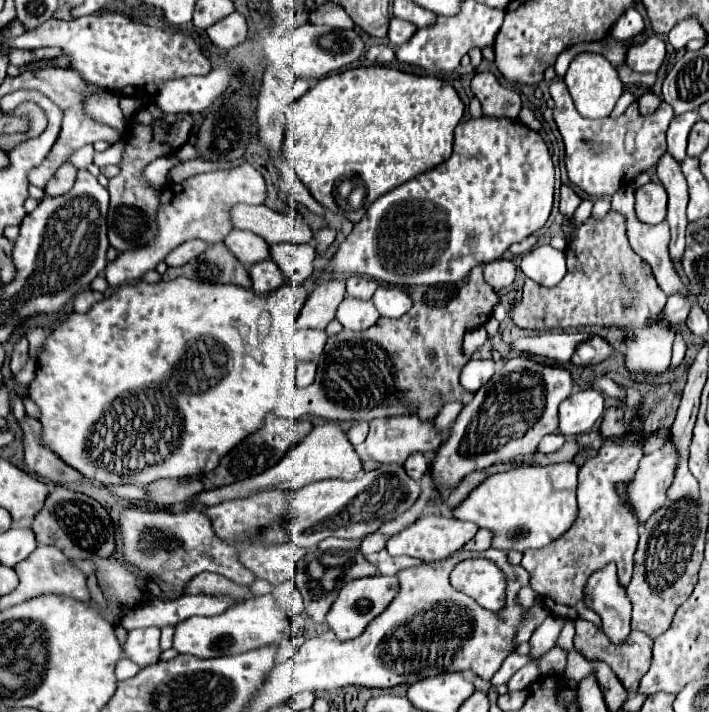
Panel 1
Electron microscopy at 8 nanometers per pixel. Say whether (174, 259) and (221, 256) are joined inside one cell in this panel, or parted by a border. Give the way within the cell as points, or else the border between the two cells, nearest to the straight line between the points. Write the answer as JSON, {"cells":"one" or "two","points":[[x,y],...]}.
{"cells":"two","points":[[169,267],[181,267],[181,265],[185,265],[191,259],[196,259],[205,251],[208,244]]}

